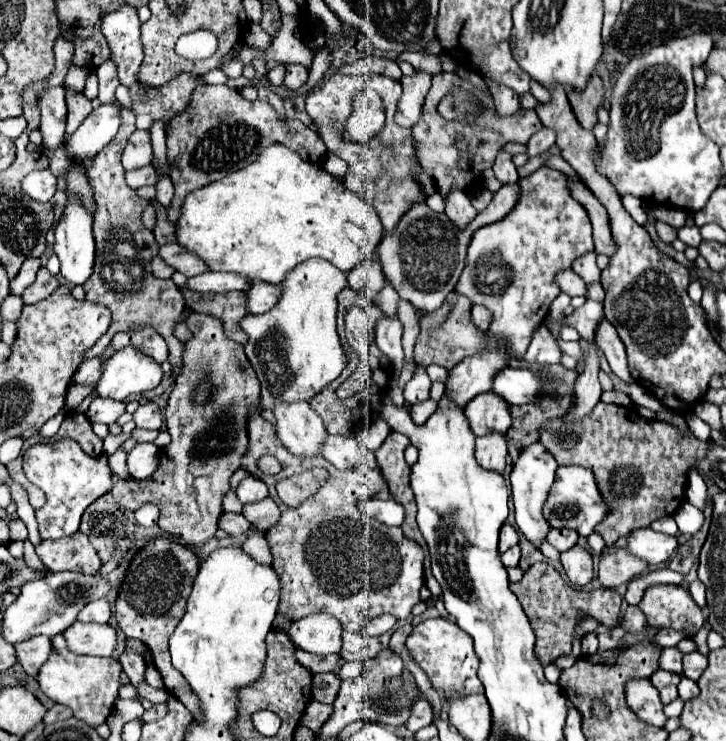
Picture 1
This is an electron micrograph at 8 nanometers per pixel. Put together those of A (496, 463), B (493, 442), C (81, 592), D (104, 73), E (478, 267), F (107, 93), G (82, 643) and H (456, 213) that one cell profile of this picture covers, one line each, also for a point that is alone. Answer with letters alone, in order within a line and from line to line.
A B
C
D F
E
G
H

